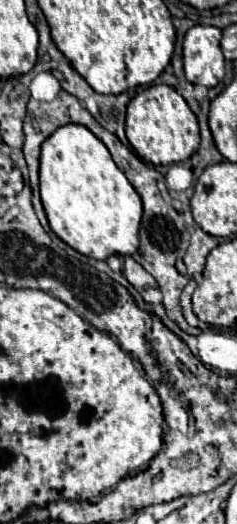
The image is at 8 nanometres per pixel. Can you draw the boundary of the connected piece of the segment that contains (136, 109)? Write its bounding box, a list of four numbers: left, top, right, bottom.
[125,84,199,164]

